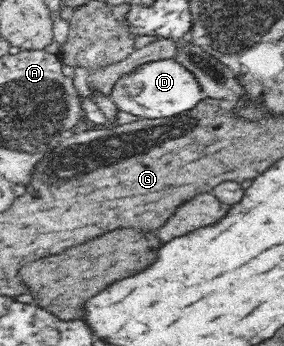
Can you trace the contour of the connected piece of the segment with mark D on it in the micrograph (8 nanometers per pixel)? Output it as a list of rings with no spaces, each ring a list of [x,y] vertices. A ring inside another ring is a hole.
[[[171,58],[142,64],[124,74],[116,82],[111,100],[119,111],[156,119],[174,117],[195,108],[202,100],[201,95],[202,89],[196,76]]]

